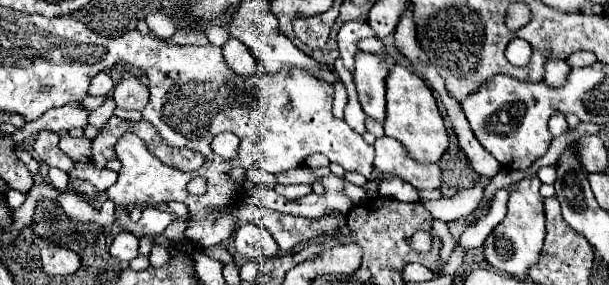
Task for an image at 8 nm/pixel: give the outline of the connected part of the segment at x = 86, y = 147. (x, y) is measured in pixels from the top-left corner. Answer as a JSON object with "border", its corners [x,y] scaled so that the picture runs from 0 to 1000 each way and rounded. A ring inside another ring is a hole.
{"border":[[[105,474],[99,481],[99,523],[122,565],[148,565],[151,558],[151,523],[148,523],[148,488],[141,481],[115,481]]]}

